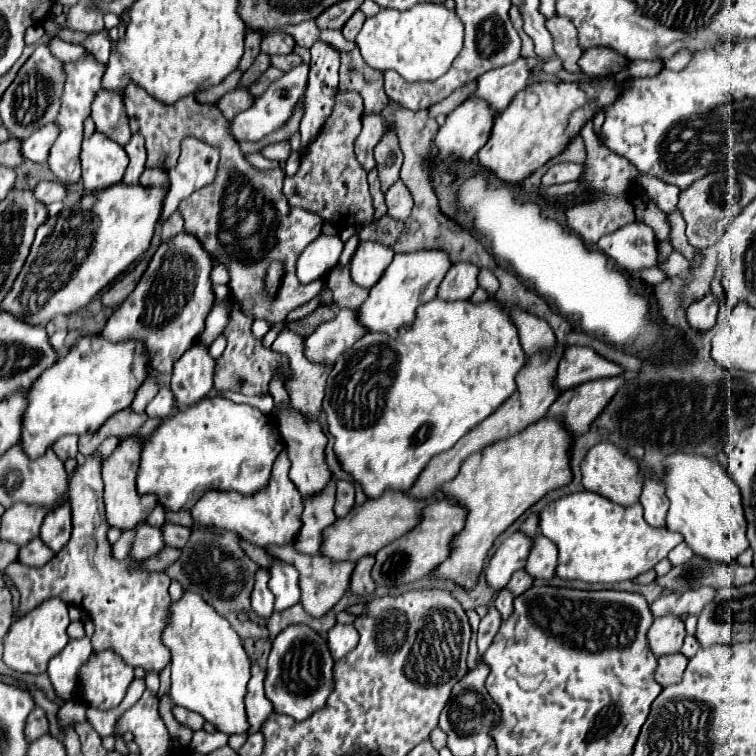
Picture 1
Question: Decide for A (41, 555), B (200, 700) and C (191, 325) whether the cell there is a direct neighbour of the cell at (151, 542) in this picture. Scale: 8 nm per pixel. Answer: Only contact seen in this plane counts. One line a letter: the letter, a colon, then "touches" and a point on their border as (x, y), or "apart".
A: apart
B: apart
C: apart

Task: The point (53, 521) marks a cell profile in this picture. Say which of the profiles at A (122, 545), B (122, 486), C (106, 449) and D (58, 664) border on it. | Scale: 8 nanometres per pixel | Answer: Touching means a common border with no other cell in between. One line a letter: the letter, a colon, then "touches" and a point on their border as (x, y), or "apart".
A: apart
B: apart
C: apart
D: apart

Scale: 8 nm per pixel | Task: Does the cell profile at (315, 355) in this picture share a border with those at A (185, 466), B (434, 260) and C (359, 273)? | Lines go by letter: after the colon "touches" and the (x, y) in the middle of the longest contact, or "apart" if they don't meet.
A: apart
B: touches (360, 322)
C: apart

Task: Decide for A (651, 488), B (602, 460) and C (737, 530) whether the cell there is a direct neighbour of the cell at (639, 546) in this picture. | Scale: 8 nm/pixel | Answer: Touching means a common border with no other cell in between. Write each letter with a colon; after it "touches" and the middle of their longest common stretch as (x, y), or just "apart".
A: touches (645, 519)
B: touches (610, 498)
C: touches (674, 531)

